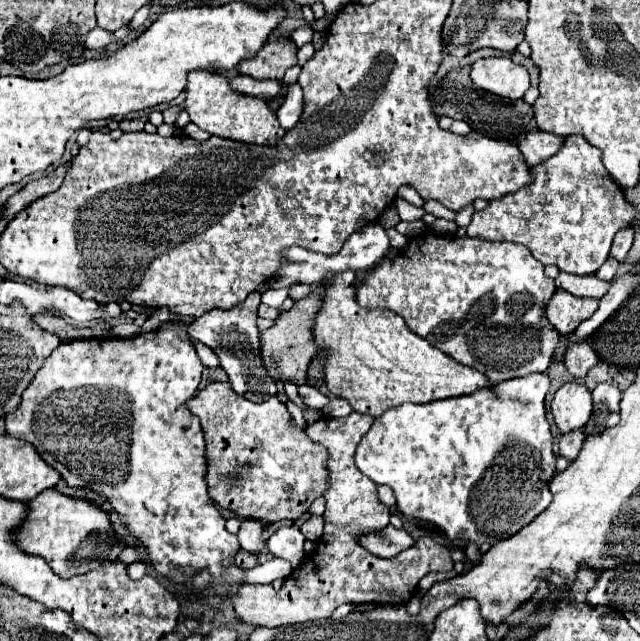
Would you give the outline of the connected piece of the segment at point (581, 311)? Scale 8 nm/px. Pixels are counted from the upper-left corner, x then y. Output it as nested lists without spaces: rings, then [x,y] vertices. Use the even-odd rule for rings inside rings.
[[[557,289],[553,299],[547,303],[547,319],[565,337],[575,331],[581,321],[589,319],[597,307],[599,299],[595,297],[575,297],[569,291]]]

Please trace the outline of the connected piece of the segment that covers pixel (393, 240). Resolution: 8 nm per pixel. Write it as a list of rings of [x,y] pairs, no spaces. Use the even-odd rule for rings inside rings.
[[[395,228],[388,229],[387,234],[389,235],[391,246],[399,250],[404,249],[404,246],[411,240],[410,237],[402,235],[396,231]]]

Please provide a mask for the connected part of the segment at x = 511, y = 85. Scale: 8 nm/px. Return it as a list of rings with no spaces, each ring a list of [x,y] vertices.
[[[509,57],[477,59],[471,69],[471,79],[477,87],[507,99],[521,99],[529,89],[527,69],[515,65]]]

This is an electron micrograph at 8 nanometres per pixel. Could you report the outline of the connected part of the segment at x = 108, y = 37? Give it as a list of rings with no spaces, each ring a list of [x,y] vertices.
[[[95,27],[93,31],[89,31],[89,35],[85,39],[87,49],[103,49],[109,43],[113,43],[113,31],[103,31],[101,27]]]

